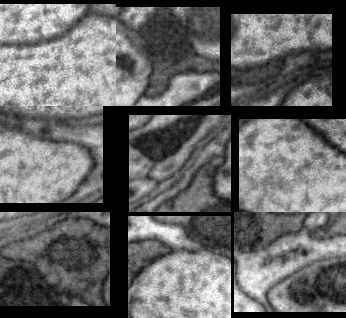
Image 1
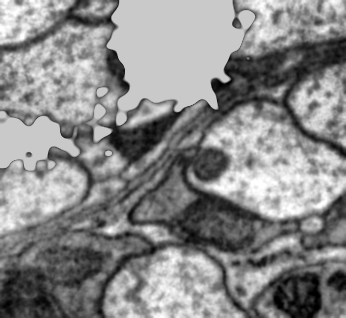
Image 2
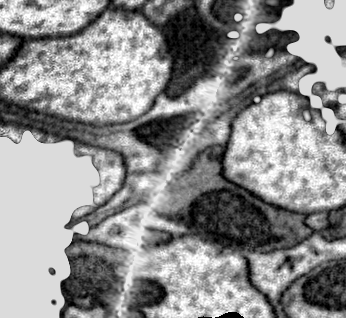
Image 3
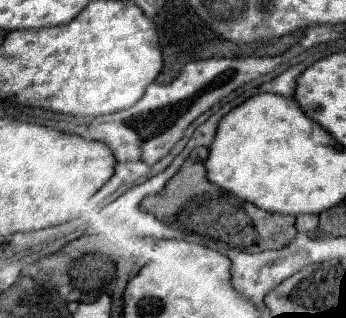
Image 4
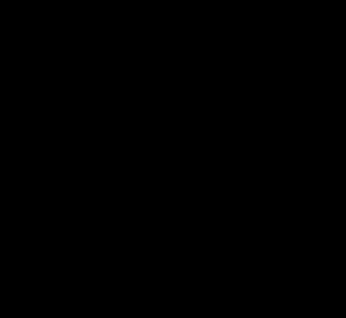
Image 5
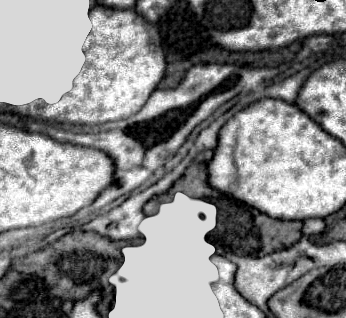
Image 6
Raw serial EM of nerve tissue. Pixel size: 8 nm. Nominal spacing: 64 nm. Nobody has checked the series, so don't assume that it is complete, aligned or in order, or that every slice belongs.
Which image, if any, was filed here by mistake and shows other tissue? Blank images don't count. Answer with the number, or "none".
none

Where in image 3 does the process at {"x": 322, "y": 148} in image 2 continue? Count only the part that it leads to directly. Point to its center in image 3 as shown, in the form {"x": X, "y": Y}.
{"x": 282, "y": 148}

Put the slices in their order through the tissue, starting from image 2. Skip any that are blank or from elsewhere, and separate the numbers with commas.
2, 1, 6, 4, 3

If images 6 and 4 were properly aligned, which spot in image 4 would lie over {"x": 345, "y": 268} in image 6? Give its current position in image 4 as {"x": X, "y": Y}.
{"x": 338, "y": 263}

